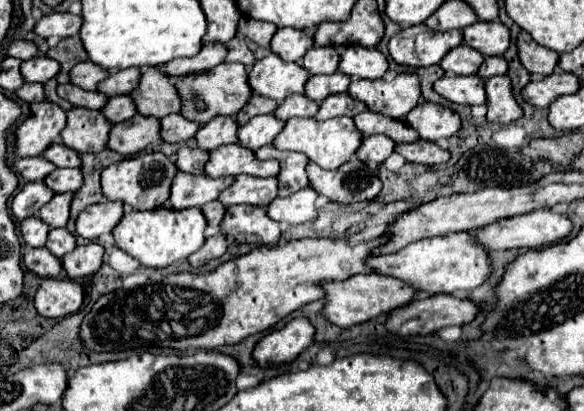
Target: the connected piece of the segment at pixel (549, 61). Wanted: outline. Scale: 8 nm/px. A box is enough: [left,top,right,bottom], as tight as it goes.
[517,32,559,76]

